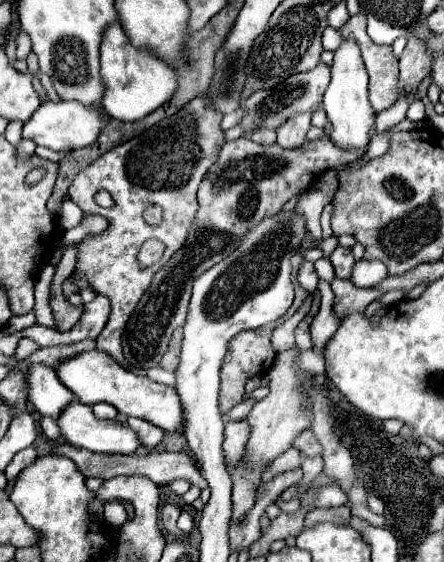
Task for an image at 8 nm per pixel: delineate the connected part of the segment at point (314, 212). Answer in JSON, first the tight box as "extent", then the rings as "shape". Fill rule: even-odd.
{"extent":[297,191,333,243],"shape":[[[307,191],[299,203],[297,203],[297,209],[299,213],[305,217],[305,223],[307,223],[307,229],[309,229],[309,235],[315,243],[319,243],[323,237],[321,237],[321,225],[319,225],[319,219],[321,219],[321,211],[327,203],[333,201],[333,193],[323,193],[323,191]]]}

